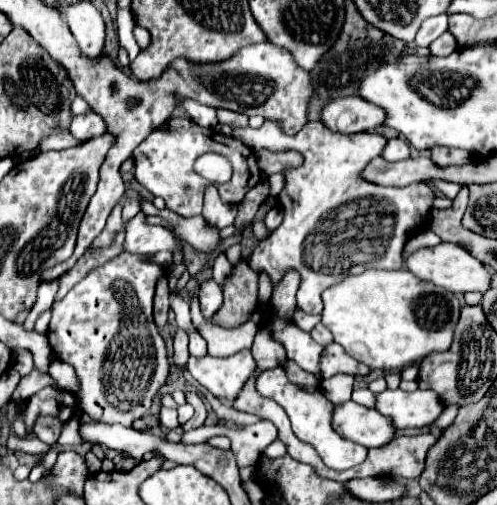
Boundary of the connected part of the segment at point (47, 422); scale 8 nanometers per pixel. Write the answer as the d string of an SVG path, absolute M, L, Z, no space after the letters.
M38 416L32 428L32 434L50 446L56 444L60 432L62 432L62 422L58 416Z

